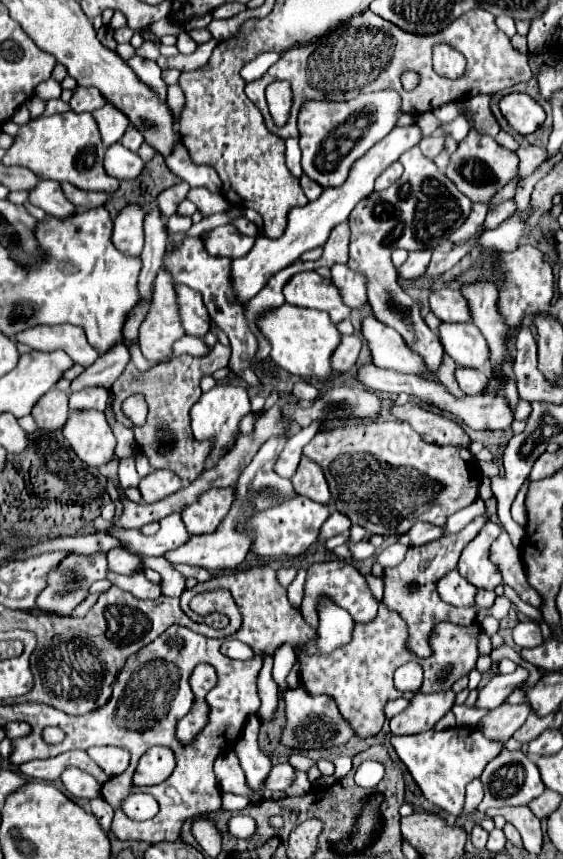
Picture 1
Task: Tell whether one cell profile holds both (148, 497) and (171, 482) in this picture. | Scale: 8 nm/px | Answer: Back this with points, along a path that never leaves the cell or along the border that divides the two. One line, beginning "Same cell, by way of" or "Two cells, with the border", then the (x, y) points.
Same cell, by way of (161, 492)

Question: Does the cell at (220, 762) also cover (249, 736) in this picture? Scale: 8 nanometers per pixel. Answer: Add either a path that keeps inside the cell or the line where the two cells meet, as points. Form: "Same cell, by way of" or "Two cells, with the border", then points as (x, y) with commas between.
Two cells, with the border (233, 753), (236, 754), (236, 756), (239, 758), (241, 769), (243, 769), (244, 776), (246, 777), (247, 785), (252, 790)

